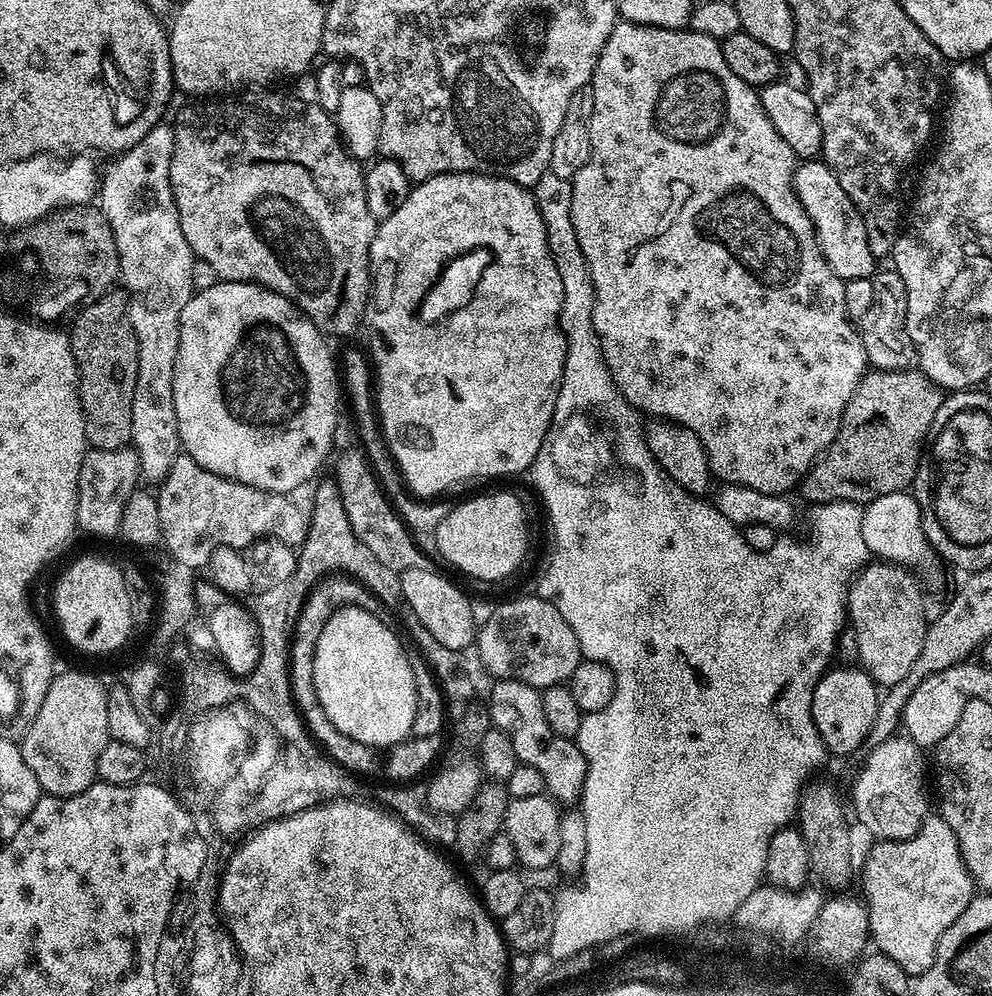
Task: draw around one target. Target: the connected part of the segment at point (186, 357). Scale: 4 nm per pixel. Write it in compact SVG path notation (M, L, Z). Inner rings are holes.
M220 280L216 284L210 286L209 289L197 291L190 298L190 302L186 302L186 310L182 310L182 318L180 319L180 341L178 342L178 354L176 355L176 365L174 366L174 414L178 418L178 434L180 435L180 443L183 451L194 462L198 462L198 466L202 466L206 470L210 470L214 474L224 476L228 480L237 480L246 486L254 486L258 490L266 490L267 492L278 492L281 494L292 494L295 488L300 488L320 467L324 464L324 459L328 456L328 451L332 448L332 439L336 436L336 419L340 416L340 398L342 402L342 376L338 371L338 360L332 357L332 352L328 349L329 341L326 339L325 333L321 332L296 305L290 303L282 294L271 292L269 288L264 288L261 284L247 284L246 282L238 282L237 280Z

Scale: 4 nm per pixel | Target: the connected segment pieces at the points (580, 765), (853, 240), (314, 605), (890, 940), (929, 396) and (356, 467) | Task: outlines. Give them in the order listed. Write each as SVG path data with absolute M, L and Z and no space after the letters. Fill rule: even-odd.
M496 680L493 685L492 697L486 700L491 723L511 735L517 761L534 766L534 770L542 774L545 793L551 799L561 805L572 804L575 800L577 803L586 782L586 758L575 739L567 740L550 730L550 722L546 722L542 698L537 689L520 680Z
M823 159L803 161L797 167L796 177L792 179L798 198L810 218L812 228L816 232L816 240L820 243L826 262L832 265L834 274L842 281L869 278L877 271L878 257L870 250L870 242L866 234L866 226L846 190L838 186L838 178Z
M329 574L321 576L316 581L316 585L305 597L304 605L297 616L288 654L288 677L292 683L292 701L296 703L296 709L300 711L300 716L304 719L304 723L309 733L314 737L315 743L333 760L340 757L342 730L338 730L338 726L334 726L334 722L330 722L330 718L326 718L326 710L322 710L322 702L318 702L318 694L314 686L314 654L318 646L318 638L322 638L322 630L326 626L326 622L330 622L330 618L339 608L345 607L344 580L343 575Z
M939 814L924 817L920 829L908 840L882 840L873 843L864 860L863 903L868 910L870 940L879 951L890 957L910 978L922 975L934 962L936 945L946 930L966 910L974 895L974 881L964 864L954 830L946 826Z
M919 370L865 371L856 393L846 402L834 442L820 455L799 485L809 505L841 500L865 506L882 495L903 492L922 465L920 447L929 439L934 414L945 393Z
M348 448L341 452L334 466L333 477L342 494L343 506L351 529L374 553L374 558L395 572L408 569L433 570L432 562L417 546L417 539L408 531L407 524L399 517L399 513L385 496L371 463L363 449Z

